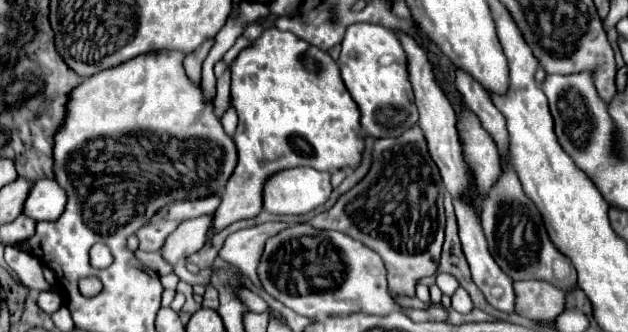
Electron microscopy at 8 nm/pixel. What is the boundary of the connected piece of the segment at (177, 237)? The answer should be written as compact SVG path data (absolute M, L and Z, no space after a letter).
M202 215L180 223L178 229L168 235L164 247L160 249L164 261L168 261L170 265L176 265L178 261L200 251L202 245L206 243L206 233L210 223L212 223L212 215Z

